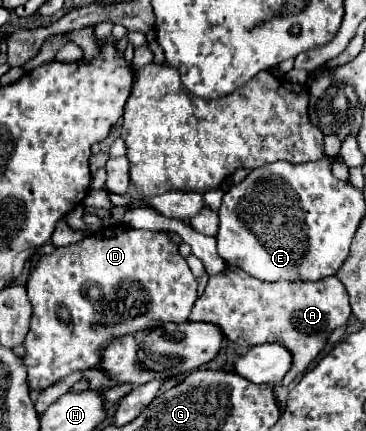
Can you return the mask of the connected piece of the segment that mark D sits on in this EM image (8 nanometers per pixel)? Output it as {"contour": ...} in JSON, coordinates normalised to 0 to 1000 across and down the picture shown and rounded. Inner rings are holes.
{"contour":[[[333,517],[257,536],[213,564],[153,573],[148,587],[109,596],[71,661],[82,703],[93,712],[82,768],[66,791],[77,893],[87,903],[126,903],[197,861],[262,852],[290,800],[328,777],[372,773],[454,745],[514,745],[536,698],[536,666],[536,643],[525,638],[508,601],[486,587],[486,568],[454,541],[361,531]]]}

